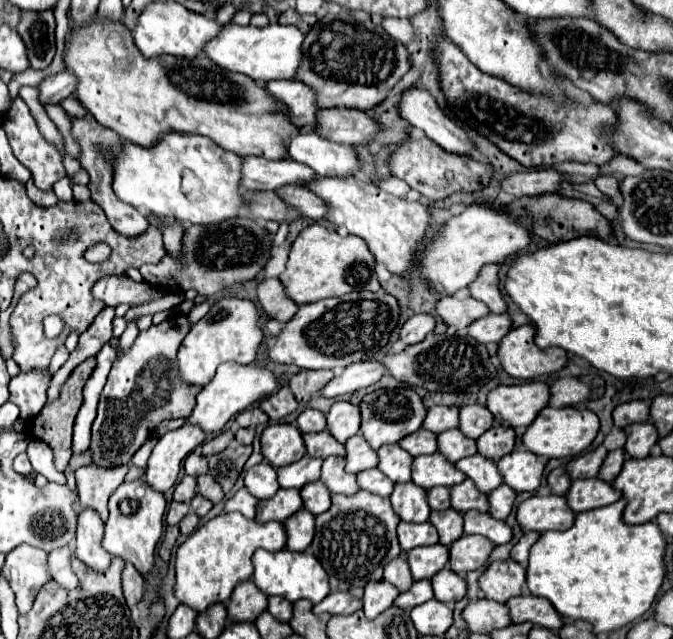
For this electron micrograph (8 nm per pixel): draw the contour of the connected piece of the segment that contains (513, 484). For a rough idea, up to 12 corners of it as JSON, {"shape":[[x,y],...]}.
{"shape":[[521,450],[497,462],[503,484],[533,492],[545,458]]}

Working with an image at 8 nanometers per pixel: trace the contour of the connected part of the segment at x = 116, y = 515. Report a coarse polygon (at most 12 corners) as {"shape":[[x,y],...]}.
{"shape":[[143,478],[109,498],[103,548],[147,576],[165,498]]}

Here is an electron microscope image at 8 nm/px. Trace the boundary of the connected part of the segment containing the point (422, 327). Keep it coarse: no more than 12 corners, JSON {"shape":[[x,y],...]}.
{"shape":[[431,314],[411,316],[399,332],[403,344],[417,344],[435,328]]}

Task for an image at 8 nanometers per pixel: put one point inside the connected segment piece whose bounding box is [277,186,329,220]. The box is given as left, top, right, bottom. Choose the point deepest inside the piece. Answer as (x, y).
(307, 203)

